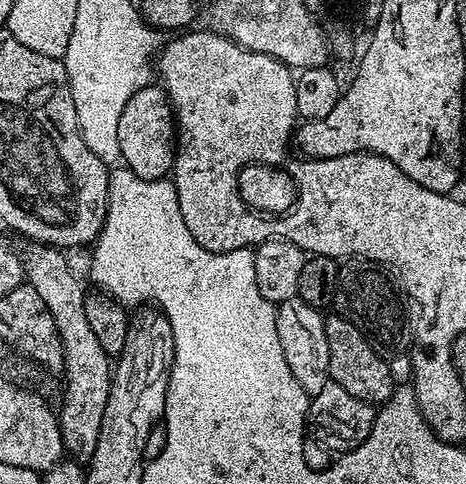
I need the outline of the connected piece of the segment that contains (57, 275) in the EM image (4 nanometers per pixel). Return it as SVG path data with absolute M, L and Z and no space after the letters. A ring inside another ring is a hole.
M36 242L28 245L29 253L23 256L25 280L28 287L43 298L51 318L55 318L55 330L63 346L65 367L65 397L59 407L61 437L65 451L78 461L88 461L95 454L95 442L99 442L99 426L103 422L103 410L107 406L109 381L111 379L111 357L99 346L95 334L91 331L91 322L87 322L85 301L87 292L81 289L73 268L64 251L47 244Z

